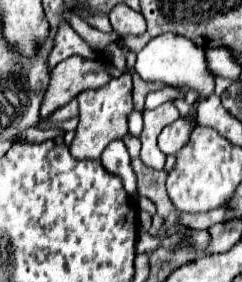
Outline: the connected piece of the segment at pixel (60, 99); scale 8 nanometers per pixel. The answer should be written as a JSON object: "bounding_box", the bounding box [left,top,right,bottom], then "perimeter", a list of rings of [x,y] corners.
{"bounding_box":[42,56,112,118],"perimeter":[[[70,56],[52,70],[52,80],[42,102],[42,118],[48,118],[56,108],[68,104],[80,92],[88,88],[100,88],[108,84],[112,76],[104,60],[92,60],[82,56]]]}

